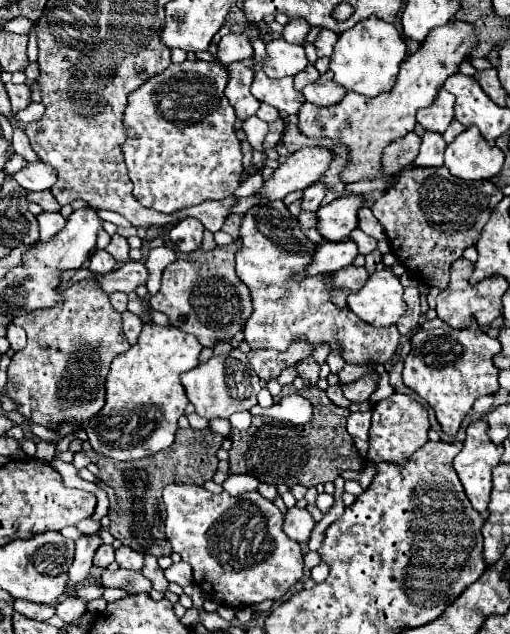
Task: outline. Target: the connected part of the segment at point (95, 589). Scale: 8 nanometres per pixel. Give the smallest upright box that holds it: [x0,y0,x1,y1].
[68,585,104,601]

